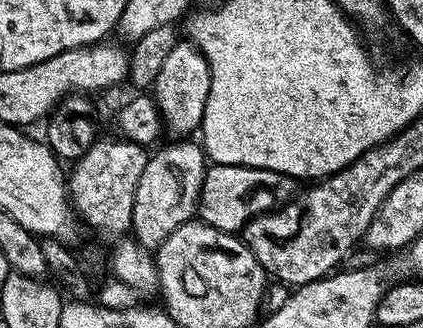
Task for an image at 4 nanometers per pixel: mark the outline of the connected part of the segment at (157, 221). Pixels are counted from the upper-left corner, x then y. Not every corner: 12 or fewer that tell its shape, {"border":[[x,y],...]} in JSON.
{"border":[[188,138],[138,178],[131,235],[155,250],[197,215],[210,167]]}

